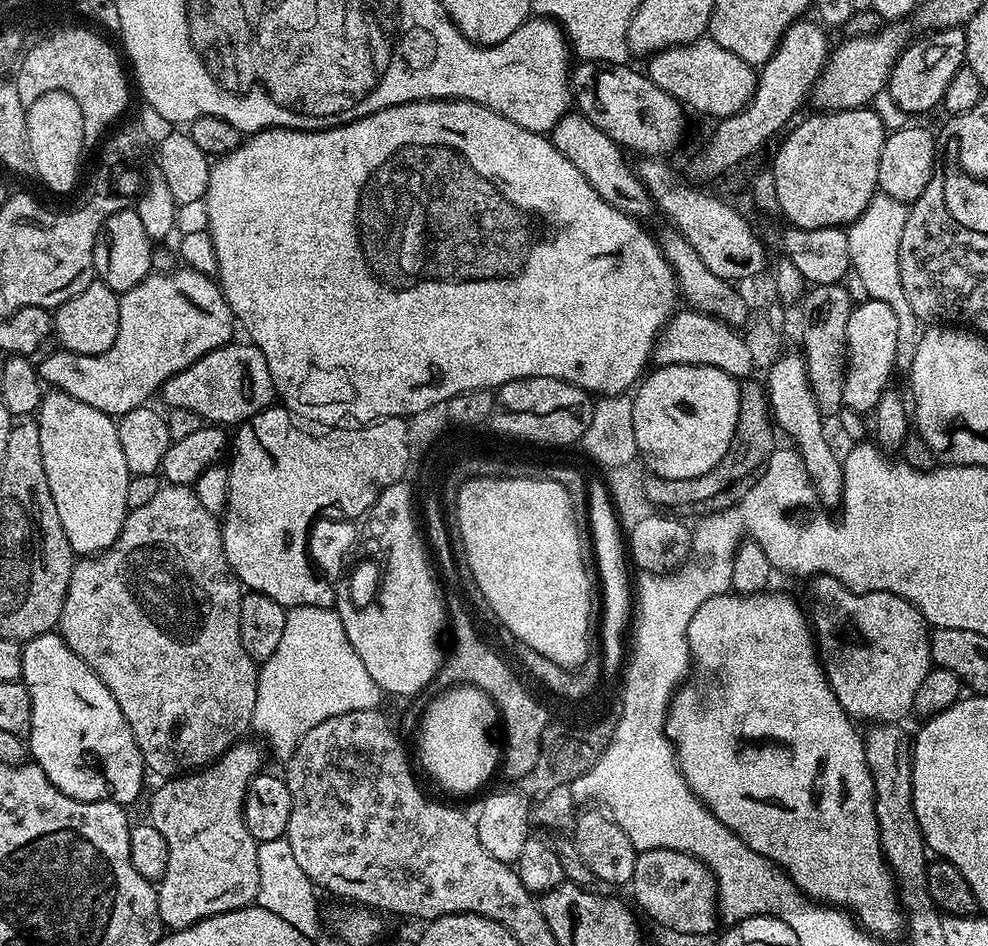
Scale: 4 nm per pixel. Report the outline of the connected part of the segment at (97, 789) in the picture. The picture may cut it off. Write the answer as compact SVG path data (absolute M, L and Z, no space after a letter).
M59 631L36 636L23 645L23 650L20 680L30 694L32 703L30 730L26 737L31 759L44 771L46 778L50 778L52 785L70 798L112 800L115 804L131 806L144 788L146 769L138 742L122 710L118 710L114 694L110 694L102 678L98 678L98 674L94 674L94 670L90 670L90 666L86 666L86 662L82 662L82 658L78 658L70 646L66 646Z

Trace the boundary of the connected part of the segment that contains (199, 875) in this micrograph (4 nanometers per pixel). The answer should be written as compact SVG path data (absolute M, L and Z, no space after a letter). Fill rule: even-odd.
M241 742L232 745L221 754L218 759L213 760L211 764L199 769L193 770L187 774L181 774L175 778L168 778L163 781L164 784L152 796L152 801L148 804L147 819L158 830L158 834L162 834L162 838L166 838L166 846L168 847L168 861L166 862L166 870L164 876L158 882L156 888L156 901L158 902L158 914L160 915L161 925L165 929L175 930L178 928L189 928L192 924L196 924L199 920L205 920L211 916L217 916L223 912L233 912L239 908L247 908L255 901L258 894L259 870L258 870L258 842L250 834L250 830L244 821L244 799L248 793L250 782L261 771L260 768L260 748L259 743L248 744L249 742Z

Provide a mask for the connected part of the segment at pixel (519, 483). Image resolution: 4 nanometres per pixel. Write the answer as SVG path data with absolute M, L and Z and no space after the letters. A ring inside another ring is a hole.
M541 476L530 477L474 477L463 481L457 490L457 514L458 526L461 527L462 542L465 543L465 558L469 560L470 574L473 575L473 582L478 586L478 590L482 592L486 604L490 606L497 621L504 623L504 628L516 640L521 640L524 643L523 647L527 650L536 650L538 654L542 654L543 658L548 658L551 662L557 663L558 666L563 665L577 665L589 659L588 654L588 623L592 620L592 584L588 581L588 572L586 569L586 562L582 558L582 550L578 550L578 526L574 526L574 506L570 506L570 494L566 494L566 490L558 482L553 480L543 480Z

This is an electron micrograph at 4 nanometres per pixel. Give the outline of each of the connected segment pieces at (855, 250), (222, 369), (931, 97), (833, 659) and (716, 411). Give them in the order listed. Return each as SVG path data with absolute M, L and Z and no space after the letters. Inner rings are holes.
M877 194L868 203L866 210L862 210L858 219L853 220L846 228L848 263L854 276L856 272L861 286L864 287L863 295L870 300L886 302L886 306L890 306L890 310L894 310L894 315L898 317L898 354L895 367L904 369L904 372L911 371L920 341L918 321L914 310L910 310L910 302L906 302L906 290L902 290L902 274L898 270L898 246L902 242L902 229L906 226L908 210L909 205Z
M229 342L218 350L210 350L198 362L186 366L174 374L162 389L162 397L169 409L194 410L201 421L212 426L239 426L254 418L262 410L273 407L278 397L274 378L270 378L270 366L266 366L266 354L251 342Z
M942 28L929 31L921 40L907 45L900 57L896 59L891 74L888 76L886 91L905 114L912 112L928 112L931 108L939 109L944 102L946 86L950 86L950 78L965 67L964 51L966 38L964 28Z
M813 576L809 584L812 585L808 588L806 612L810 617L820 665L834 690L834 698L838 698L842 710L853 721L868 720L881 724L900 722L904 715L912 712L918 685L934 667L928 641L928 621L906 598L889 592L851 592L833 576Z
M693 364L652 371L639 381L632 396L634 438L642 464L644 460L647 471L662 478L698 478L714 470L730 450L738 426L741 385L737 377L714 366Z

